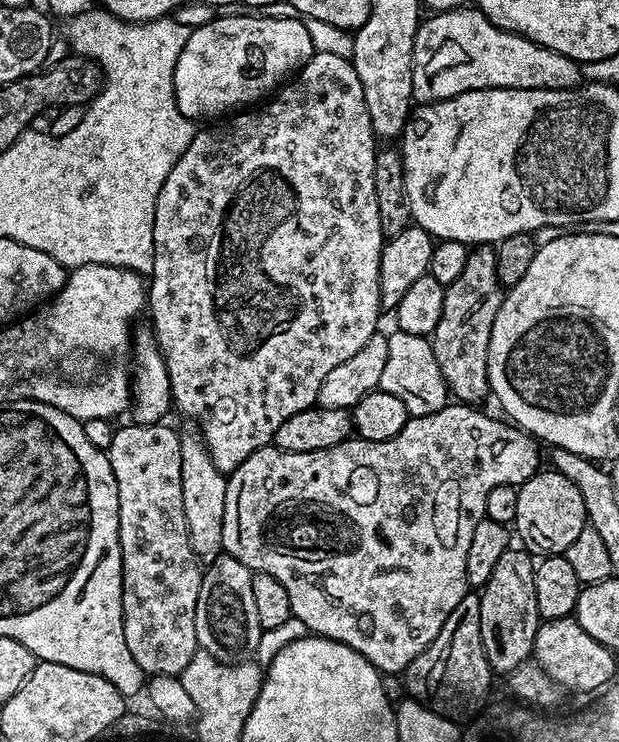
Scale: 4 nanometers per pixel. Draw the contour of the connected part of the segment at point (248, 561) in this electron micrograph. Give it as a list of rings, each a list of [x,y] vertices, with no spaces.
[[[449,402],[434,414],[411,417],[406,426],[394,434],[394,438],[386,438],[382,442],[349,438],[338,446],[309,452],[287,452],[275,446],[260,448],[228,476],[226,518],[222,518],[224,552],[238,558],[238,562],[242,562],[242,566],[249,568],[253,574],[261,572],[270,574],[270,578],[278,578],[290,598],[293,617],[301,620],[309,633],[350,646],[382,674],[403,673],[410,662],[414,662],[414,658],[422,654],[430,642],[434,642],[438,630],[442,630],[442,622],[450,618],[450,610],[454,610],[454,606],[458,606],[458,602],[462,602],[464,595],[470,591],[466,578],[466,554],[470,550],[474,526],[485,519],[486,494],[490,494],[494,486],[524,484],[542,468],[541,445],[535,436],[517,428],[507,419],[495,420],[480,411],[484,410],[471,404]]]

